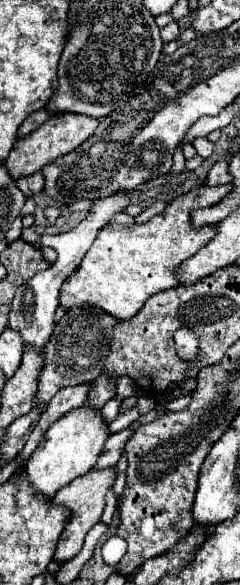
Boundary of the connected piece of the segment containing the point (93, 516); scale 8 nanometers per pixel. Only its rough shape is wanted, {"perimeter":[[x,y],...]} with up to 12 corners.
{"perimeter":[[116,467],[92,469],[54,495],[72,509],[54,559],[64,563],[100,521]]}

